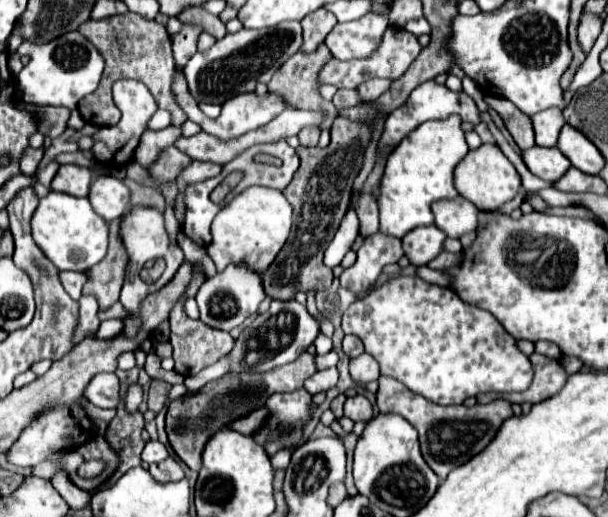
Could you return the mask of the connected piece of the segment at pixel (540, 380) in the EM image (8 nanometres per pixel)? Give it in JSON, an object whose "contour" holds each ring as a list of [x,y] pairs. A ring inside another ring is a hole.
{"contour":[[[537,352],[531,358],[535,358],[535,382],[531,384],[529,390],[525,390],[525,394],[509,394],[509,396],[505,396],[505,400],[519,402],[519,404],[521,402],[537,404],[537,402],[551,398],[565,386],[567,372],[559,364],[559,360],[541,356]]]}

